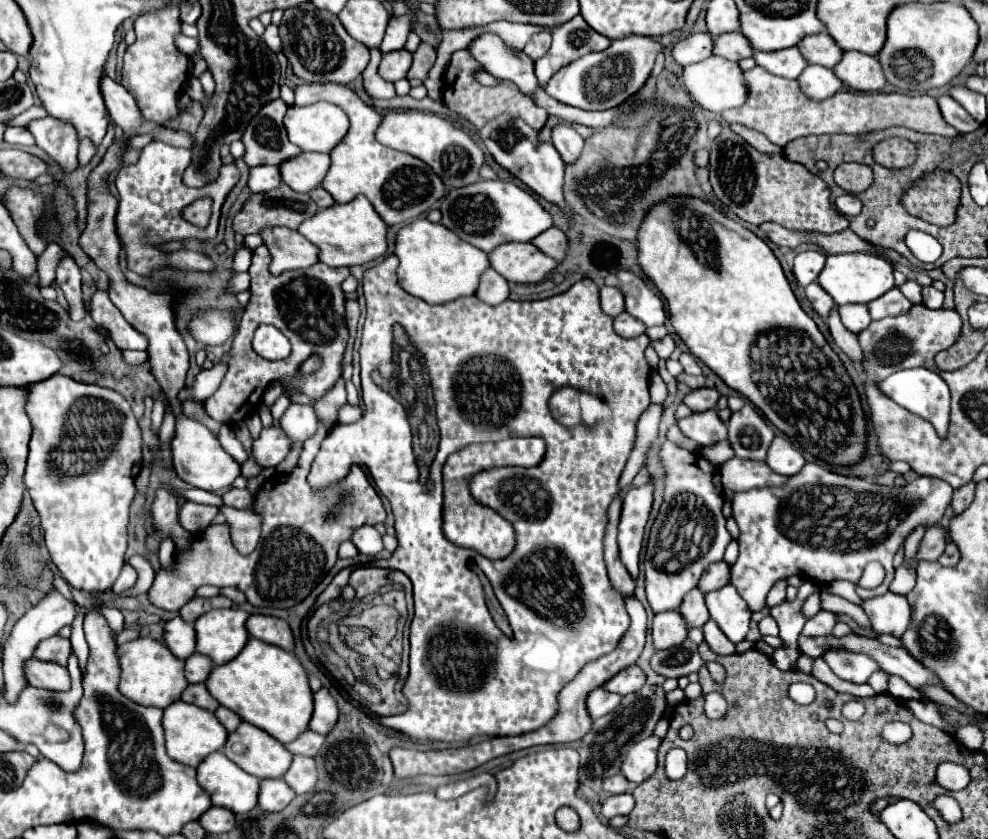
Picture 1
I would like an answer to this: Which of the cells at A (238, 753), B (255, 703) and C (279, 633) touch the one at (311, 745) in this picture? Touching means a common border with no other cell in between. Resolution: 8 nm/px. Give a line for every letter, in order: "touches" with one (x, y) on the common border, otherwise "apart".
A: touches (289, 750)
B: touches (297, 737)
C: apart

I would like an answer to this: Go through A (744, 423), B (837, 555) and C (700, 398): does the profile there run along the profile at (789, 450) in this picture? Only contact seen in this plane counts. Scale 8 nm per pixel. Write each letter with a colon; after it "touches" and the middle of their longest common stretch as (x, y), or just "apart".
A: touches (769, 445)
B: touches (799, 471)
C: apart

